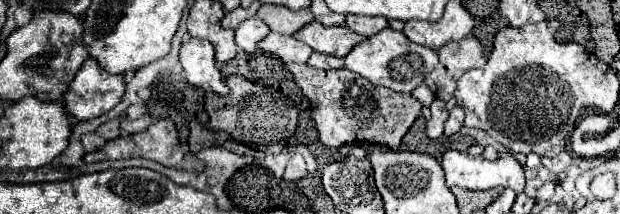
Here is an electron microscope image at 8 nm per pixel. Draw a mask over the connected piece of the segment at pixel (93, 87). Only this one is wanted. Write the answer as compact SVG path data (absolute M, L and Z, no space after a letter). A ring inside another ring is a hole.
M86 58L70 90L64 94L66 108L78 120L90 120L112 110L124 96L124 76L100 70L94 58Z

